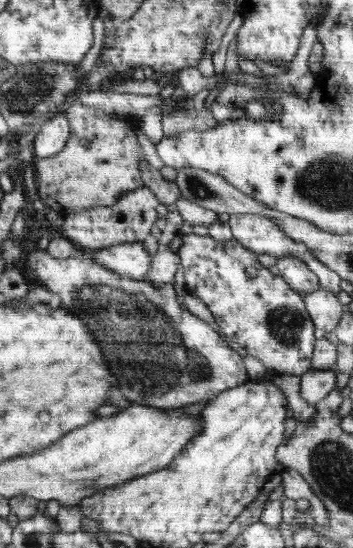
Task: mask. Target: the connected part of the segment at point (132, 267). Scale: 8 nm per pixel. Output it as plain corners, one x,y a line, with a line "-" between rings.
142,242
123,243
92,251
84,250
84,254
85,257
100,262
102,266
116,273
136,280
145,278
153,257

